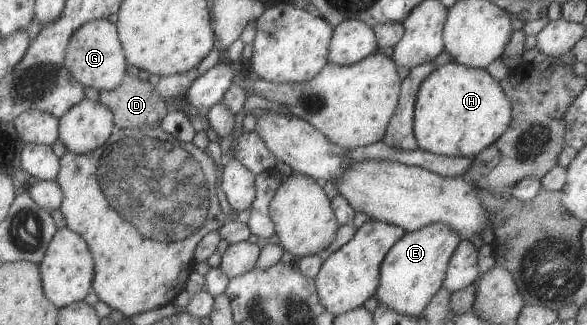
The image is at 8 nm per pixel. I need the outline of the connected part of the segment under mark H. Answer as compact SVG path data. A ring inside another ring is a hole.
M448 62L430 71L419 84L414 103L413 133L423 151L442 156L475 156L490 146L511 119L511 104L499 81L484 68Z

